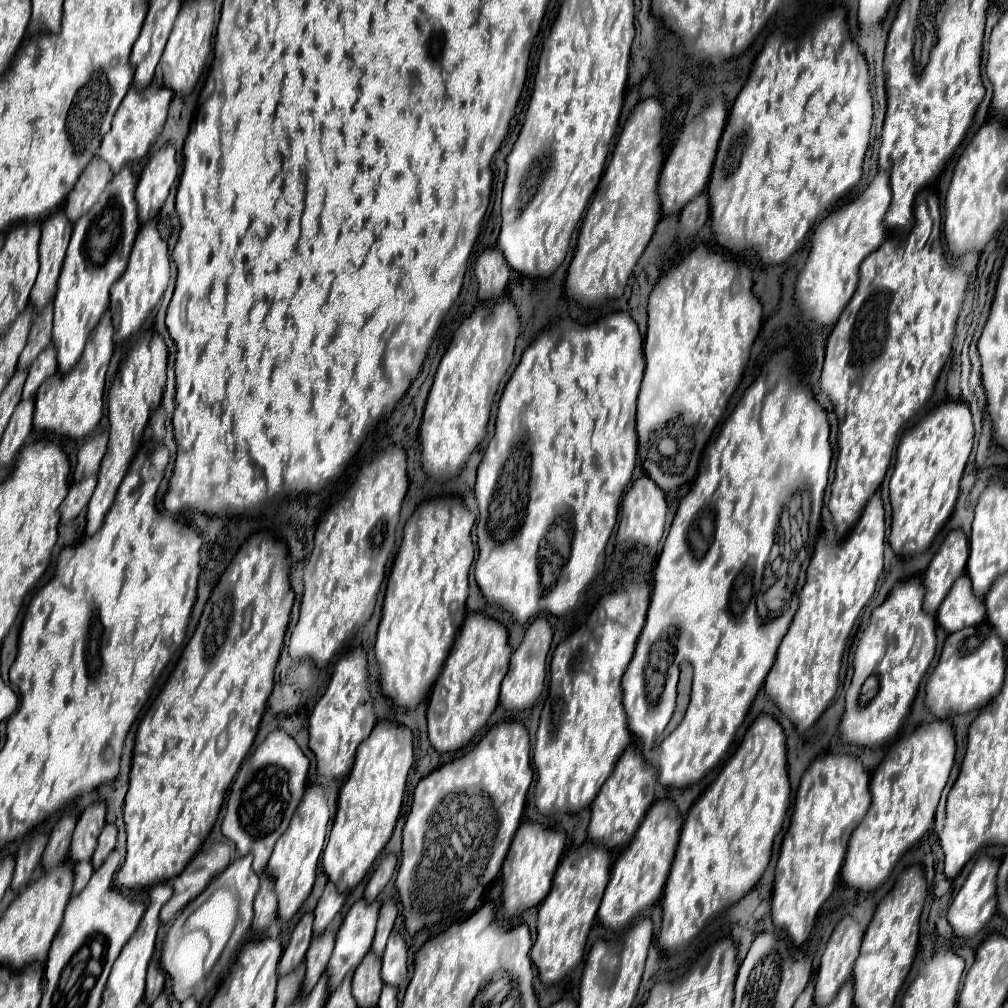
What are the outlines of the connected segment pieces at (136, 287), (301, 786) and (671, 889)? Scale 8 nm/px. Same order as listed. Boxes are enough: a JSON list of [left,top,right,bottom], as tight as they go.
[[110,221,170,343],[222,731,308,875],[658,715,790,953]]

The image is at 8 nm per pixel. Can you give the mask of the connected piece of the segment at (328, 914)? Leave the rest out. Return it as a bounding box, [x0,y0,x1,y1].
[314,883,346,935]

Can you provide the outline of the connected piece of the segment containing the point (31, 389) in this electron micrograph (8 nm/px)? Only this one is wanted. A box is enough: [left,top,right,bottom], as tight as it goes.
[24,345,58,399]

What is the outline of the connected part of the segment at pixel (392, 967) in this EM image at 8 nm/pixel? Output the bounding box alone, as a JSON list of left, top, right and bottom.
[382,933,408,985]

